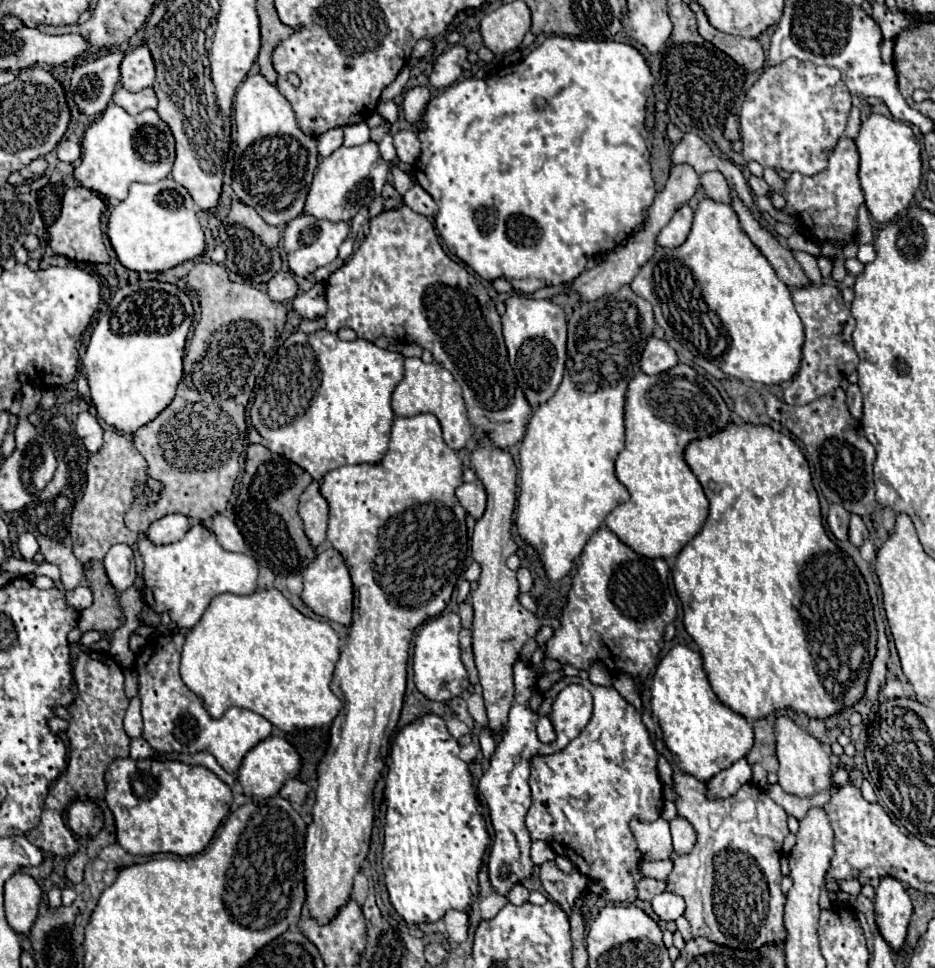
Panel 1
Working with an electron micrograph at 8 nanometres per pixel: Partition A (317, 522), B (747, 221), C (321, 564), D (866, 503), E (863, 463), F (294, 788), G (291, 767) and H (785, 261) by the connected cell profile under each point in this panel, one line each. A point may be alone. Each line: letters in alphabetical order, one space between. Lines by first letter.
A
B H
C
D E
F
G

